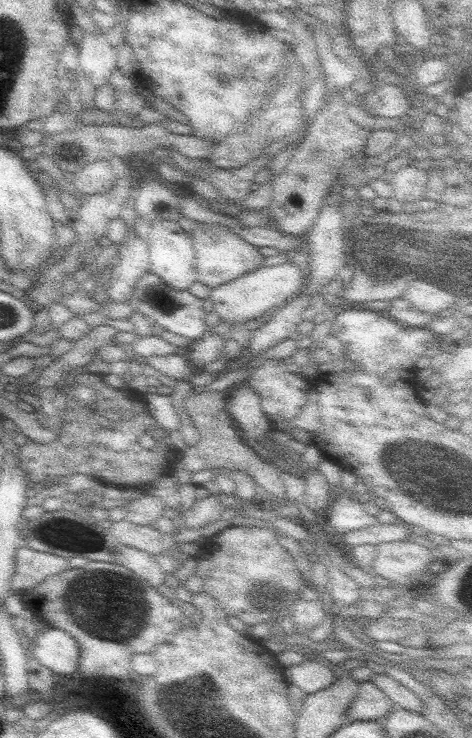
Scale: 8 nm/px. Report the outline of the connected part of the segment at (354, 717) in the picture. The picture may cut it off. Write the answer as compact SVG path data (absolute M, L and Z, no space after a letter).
M374 682L360 683L358 695L348 710L348 718L353 722L386 720L396 705Z

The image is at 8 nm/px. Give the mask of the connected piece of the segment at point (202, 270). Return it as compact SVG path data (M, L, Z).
M228 223L206 224L206 229L192 230L189 234L196 255L197 280L213 289L245 276L248 272L254 272L264 264L265 257L259 248L249 244L231 228L228 228Z

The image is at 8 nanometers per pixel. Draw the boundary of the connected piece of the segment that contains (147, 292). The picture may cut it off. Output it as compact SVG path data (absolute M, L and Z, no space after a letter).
M146 272L138 279L132 295L128 297L127 304L133 310L134 316L140 321L146 321L156 330L163 329L186 338L197 341L207 332L207 311L204 308L203 299L194 296L190 289L176 290L164 283L156 273Z

